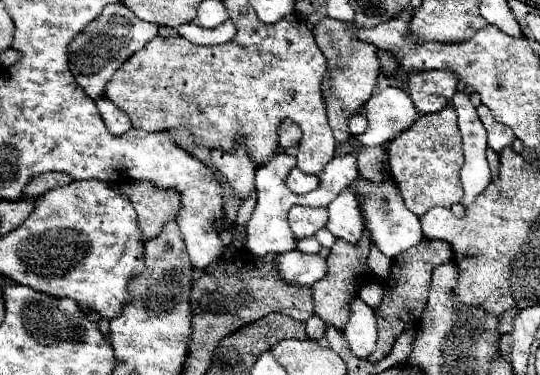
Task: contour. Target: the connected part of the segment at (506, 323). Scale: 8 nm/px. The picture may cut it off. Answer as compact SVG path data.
M515 308L515 310L507 310L507 312L501 314L501 330L499 330L501 334L507 334L507 332L513 330L513 322L515 322L517 314L519 314L517 308Z

